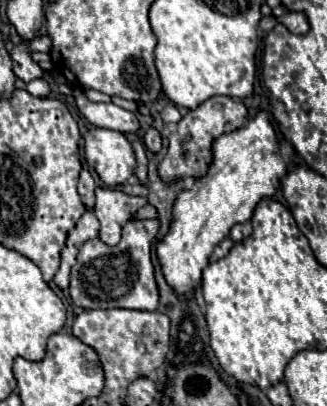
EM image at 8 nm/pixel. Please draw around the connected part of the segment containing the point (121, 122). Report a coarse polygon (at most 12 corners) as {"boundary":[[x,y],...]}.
{"boundary":[[81,90],[75,100],[81,114],[99,128],[137,132],[133,112],[113,102],[91,102]]}

